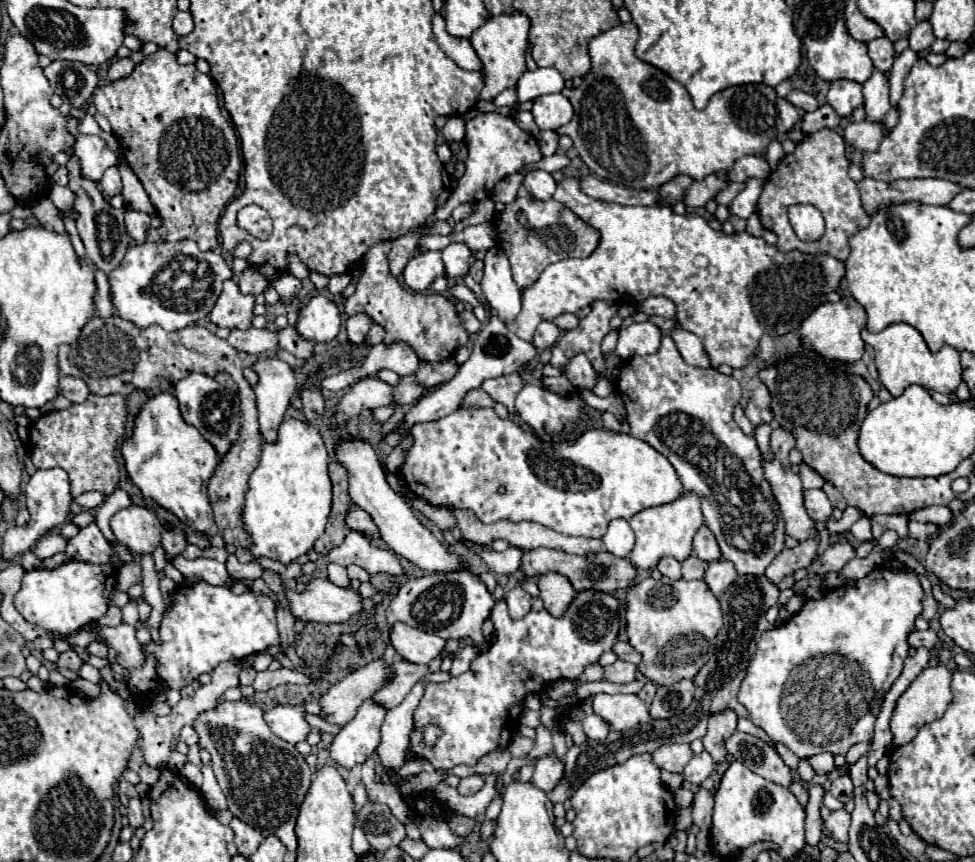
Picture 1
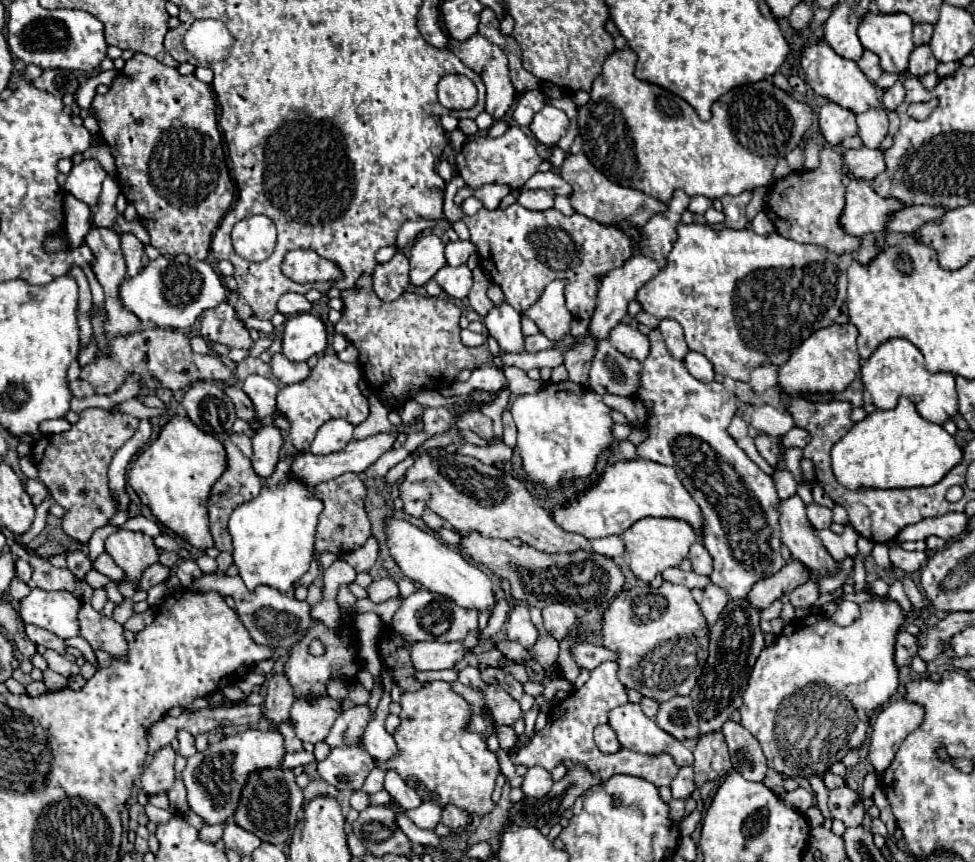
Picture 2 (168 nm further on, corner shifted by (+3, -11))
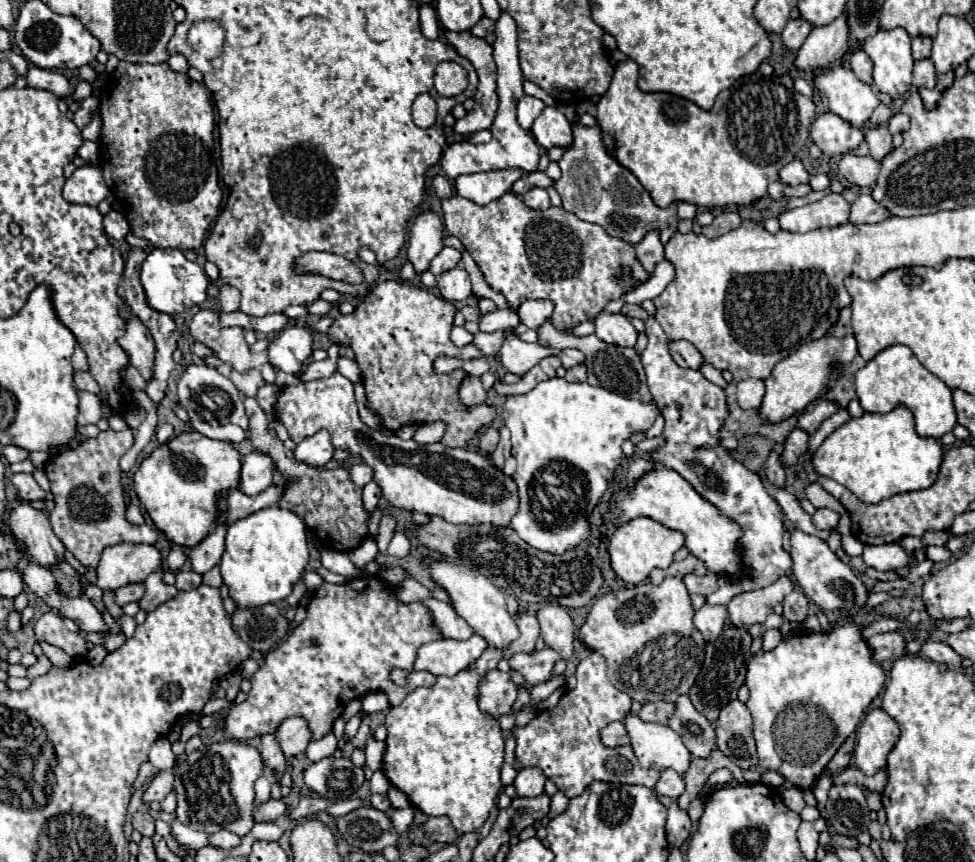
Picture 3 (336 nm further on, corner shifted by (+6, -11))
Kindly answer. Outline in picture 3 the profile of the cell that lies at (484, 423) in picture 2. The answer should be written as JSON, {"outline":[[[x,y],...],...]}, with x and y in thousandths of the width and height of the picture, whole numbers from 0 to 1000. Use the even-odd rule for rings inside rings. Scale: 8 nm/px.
{"outline":[[[499,495],[499,498],[495,498],[495,500],[491,502],[491,519],[493,519],[499,528],[504,528],[504,526],[508,523],[510,512],[512,512],[512,500],[510,500],[508,495]]]}

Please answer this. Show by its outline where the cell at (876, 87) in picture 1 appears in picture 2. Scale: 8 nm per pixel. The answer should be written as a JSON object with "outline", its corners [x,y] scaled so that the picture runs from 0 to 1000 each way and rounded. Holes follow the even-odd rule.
{"outline":[[[892,124],[892,129],[886,129],[884,133],[878,133],[880,138],[880,157],[888,171],[903,171],[903,164],[911,154],[911,136],[905,124]]]}

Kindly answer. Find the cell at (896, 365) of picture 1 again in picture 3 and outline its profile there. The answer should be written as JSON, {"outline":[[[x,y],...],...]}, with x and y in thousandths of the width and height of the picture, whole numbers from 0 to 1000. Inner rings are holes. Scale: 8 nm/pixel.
{"outline":[[[928,400],[906,405],[885,428],[881,428],[877,433],[877,454],[883,472],[891,479],[912,479],[920,470],[928,470],[938,484],[943,507],[965,509],[982,491],[975,451],[961,435],[951,430]]]}

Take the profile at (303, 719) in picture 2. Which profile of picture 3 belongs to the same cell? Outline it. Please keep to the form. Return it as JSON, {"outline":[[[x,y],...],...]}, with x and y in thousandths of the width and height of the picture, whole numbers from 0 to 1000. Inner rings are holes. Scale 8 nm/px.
{"outline":[[[296,832],[282,846],[282,857],[286,857],[286,867],[292,878],[303,878],[315,869],[319,850],[313,834]]]}

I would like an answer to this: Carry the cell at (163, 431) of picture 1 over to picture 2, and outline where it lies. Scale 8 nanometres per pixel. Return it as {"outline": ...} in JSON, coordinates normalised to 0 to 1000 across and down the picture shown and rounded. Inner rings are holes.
{"outline":[[[181,481],[166,493],[162,507],[142,528],[131,549],[131,560],[166,609],[191,625],[197,635],[213,637],[219,635],[219,625],[213,616],[211,584],[217,563],[230,549],[230,544],[230,516],[222,507],[199,495],[193,484]]]}

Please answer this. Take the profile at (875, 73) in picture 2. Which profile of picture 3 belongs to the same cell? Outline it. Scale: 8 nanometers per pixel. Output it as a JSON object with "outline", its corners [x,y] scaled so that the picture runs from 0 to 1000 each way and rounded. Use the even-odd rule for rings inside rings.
{"outline":[[[883,57],[875,59],[871,73],[873,73],[875,85],[877,85],[885,96],[895,96],[895,89],[893,89],[895,73],[893,73],[893,68],[891,68],[891,64],[889,64],[887,59],[883,59]]]}

